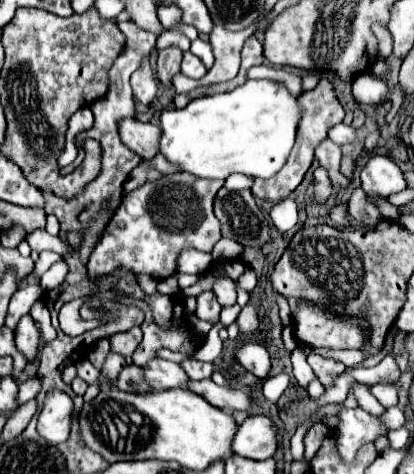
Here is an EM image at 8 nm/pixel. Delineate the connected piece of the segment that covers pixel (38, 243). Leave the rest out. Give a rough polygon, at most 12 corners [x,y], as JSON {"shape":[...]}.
{"shape":[[45,229],[27,235],[27,243],[37,253],[45,249],[67,257],[71,249],[63,239]]}

